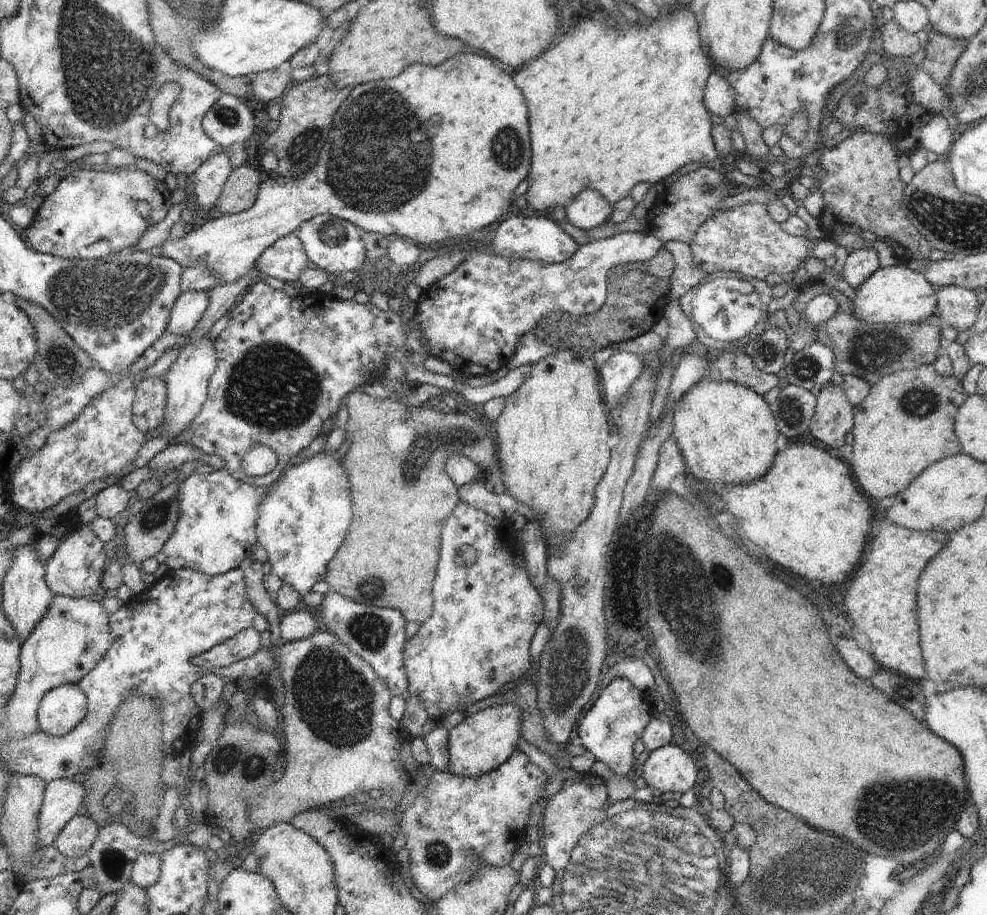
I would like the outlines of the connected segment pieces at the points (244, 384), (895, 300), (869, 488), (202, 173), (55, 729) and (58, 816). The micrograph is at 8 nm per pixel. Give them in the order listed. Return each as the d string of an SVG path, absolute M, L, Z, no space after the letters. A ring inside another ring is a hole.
M262 280L258 281L256 284L253 284L242 299L231 308L228 315L227 327L215 340L215 349L216 356L218 357L218 364L217 369L212 373L211 379L209 380L206 402L204 402L202 410L198 413L198 416L189 424L189 428L187 430L194 430L194 436L191 439L191 444L194 447L200 449L207 455L218 455L219 457L222 457L225 460L224 469L226 469L236 480L242 481L247 485L252 485L253 487L267 487L268 485L276 483L282 472L289 466L290 460L292 460L292 458L299 453L302 453L304 448L308 448L308 446L314 442L314 438L321 436L320 432L322 432L324 422L326 422L326 420L330 417L336 417L342 398L345 398L349 393L356 391L356 388L360 388L363 384L368 384L369 377L370 380L372 380L372 376L374 376L374 374L376 374L376 376L378 376L378 374L382 374L382 372L384 372L384 364L386 365L386 361L389 361L390 358L394 358L396 362L400 362L402 368L405 370L407 382L412 388L416 388L417 386L426 383L432 384L432 386L438 386L438 388L444 388L449 393L456 392L459 394L466 408L474 406L478 403L485 404L488 400L492 400L494 398L510 396L513 392L516 392L522 384L524 384L524 381L531 373L534 364L529 363L521 365L515 369L510 369L504 378L501 378L501 380L497 383L489 384L488 386L474 388L468 384L461 385L449 376L437 375L428 372L428 370L424 368L423 363L414 364L411 361L411 358L407 353L407 332L403 327L402 316L394 313L393 311L382 311L371 302L359 304L354 301L354 299L348 299L345 301L332 300L331 295L328 294L327 291L303 292L302 295L292 298L288 296L288 294L284 293L284 291L273 289L272 287L266 285ZM254 444L264 444L270 447L277 454L278 464L276 465L276 468L273 468L272 472L269 472L267 475L249 477L248 473L244 472L243 458L247 455L247 452L252 446L254 446Z
M902 261L891 267L879 268L855 290L853 313L868 324L914 324L937 315L937 296L934 288L920 271L906 266Z
M932 365L904 369L883 376L870 387L868 396L853 407L852 434L853 455L849 466L857 485L867 496L883 499L900 494L925 468L939 460L953 457L961 452L961 444L955 433L955 416L969 391L954 376L940 376Z
M220 150L188 176L189 183L194 184L196 200L202 209L214 206L232 171L228 155Z
M65 684L44 695L37 717L42 731L61 737L74 730L87 712L87 698L79 685Z
M79 778L54 779L46 783L36 832L37 839L41 840L41 848L53 844L64 825L68 824L68 821L78 814L78 808L83 805L86 795L87 790L83 787Z

